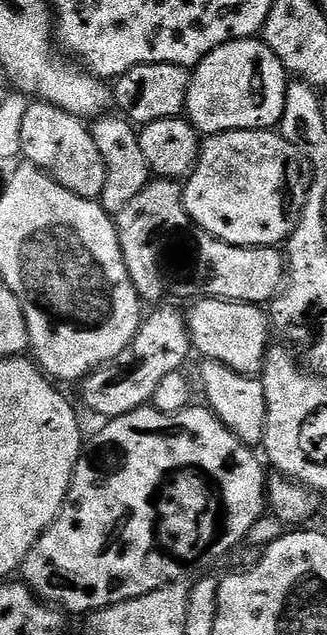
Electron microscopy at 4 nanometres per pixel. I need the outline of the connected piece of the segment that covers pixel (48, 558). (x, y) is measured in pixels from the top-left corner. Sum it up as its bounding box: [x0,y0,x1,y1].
[21,405,268,613]

